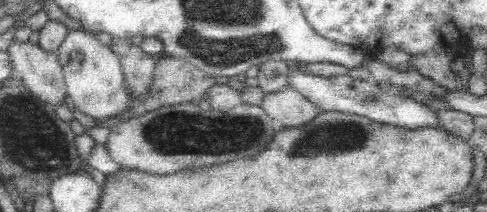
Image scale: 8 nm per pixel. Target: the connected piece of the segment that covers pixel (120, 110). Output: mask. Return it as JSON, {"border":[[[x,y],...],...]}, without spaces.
{"border":[[[84,30],[70,31],[64,39],[64,43],[60,44],[57,51],[58,60],[63,67],[68,96],[72,98],[78,111],[81,111],[84,115],[90,115],[95,121],[117,117],[117,123],[120,123],[120,119],[129,115],[131,108],[134,107],[135,97],[132,96],[130,88],[126,86],[124,72],[122,72],[118,56],[110,50],[110,47],[102,45],[96,38],[94,34]]]}

